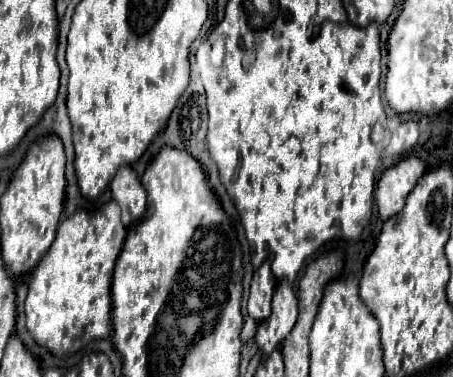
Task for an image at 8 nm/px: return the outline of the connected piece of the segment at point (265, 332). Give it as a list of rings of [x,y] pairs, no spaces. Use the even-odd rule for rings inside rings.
[[[283,280],[275,288],[271,316],[267,320],[259,322],[259,328],[255,334],[259,350],[265,356],[269,356],[269,352],[277,350],[281,346],[281,342],[285,340],[285,336],[289,334],[289,330],[295,326],[295,322],[297,322],[297,296],[295,296],[293,288],[289,286],[289,282]]]

